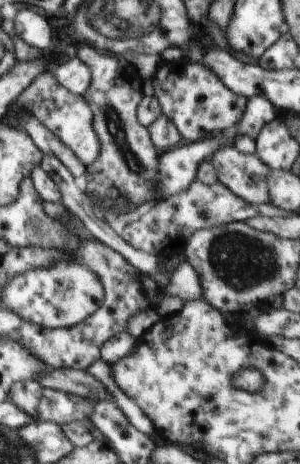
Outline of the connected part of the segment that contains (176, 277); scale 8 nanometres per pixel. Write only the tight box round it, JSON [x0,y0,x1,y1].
[163,262,203,303]

